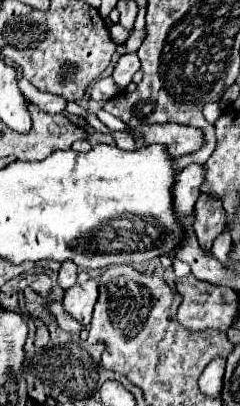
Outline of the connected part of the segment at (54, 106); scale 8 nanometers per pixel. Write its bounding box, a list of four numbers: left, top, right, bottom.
[18,79,67,114]

